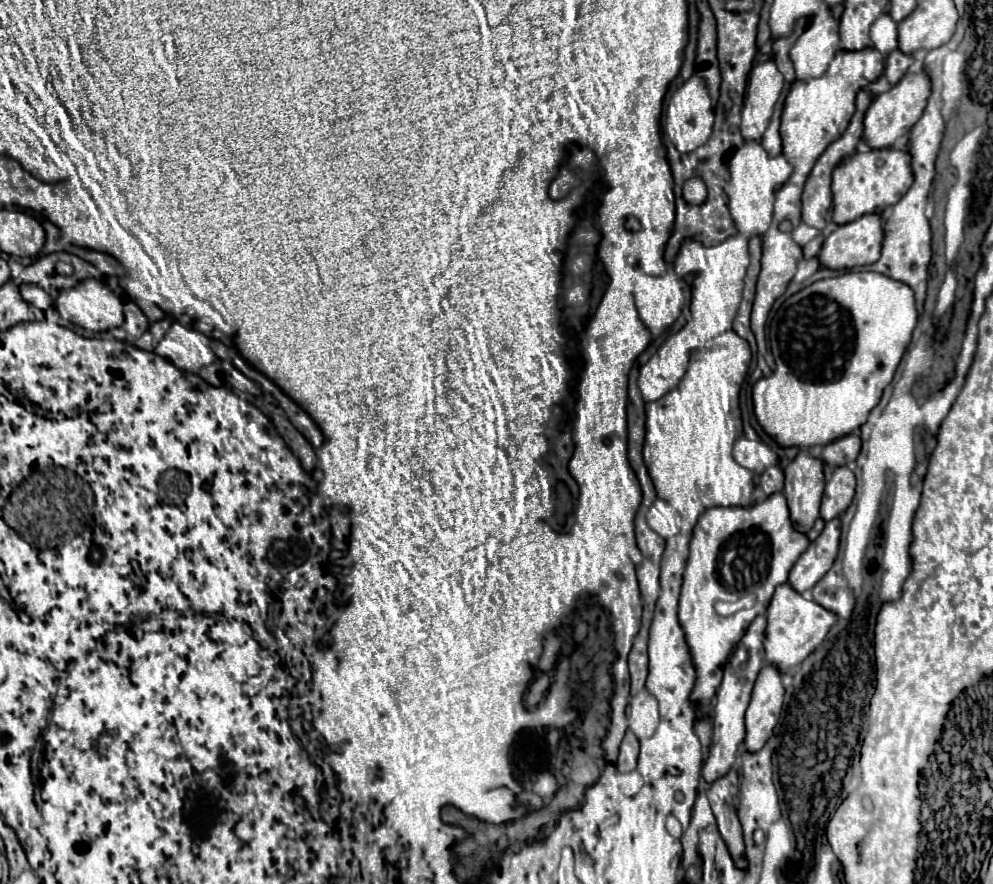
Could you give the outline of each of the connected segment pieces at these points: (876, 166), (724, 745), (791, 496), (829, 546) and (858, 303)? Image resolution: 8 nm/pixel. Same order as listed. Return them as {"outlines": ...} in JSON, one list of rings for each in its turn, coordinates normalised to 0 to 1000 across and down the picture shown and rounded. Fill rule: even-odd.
{"outlines":[[[[892,167],[892,170],[876,170],[872,174],[860,174],[852,179],[838,197],[838,219],[840,219],[840,253],[854,253],[870,242],[886,242],[892,244],[894,235],[912,219],[916,213],[916,179],[912,179],[912,170]]],[[[763,697],[759,699],[759,704],[753,708],[749,722],[743,726],[741,735],[737,738],[735,747],[731,749],[731,758],[729,758],[729,767],[727,774],[723,778],[721,785],[721,796],[719,796],[719,814],[717,814],[717,842],[715,842],[715,851],[713,857],[709,862],[707,869],[707,878],[711,880],[711,885],[719,885],[719,880],[725,880],[727,876],[731,876],[731,871],[735,871],[739,867],[741,860],[741,848],[749,837],[751,824],[749,824],[749,805],[753,801],[755,794],[755,785],[761,771],[761,765],[769,751],[769,735],[767,735],[767,722],[769,722],[769,710],[771,710],[771,699]]],[[[812,509],[790,529],[790,561],[794,566],[796,588],[808,604],[812,604],[824,586],[830,543],[830,523],[816,518]]],[[[838,588],[832,593],[830,602],[812,620],[812,624],[802,633],[796,645],[794,661],[804,672],[816,667],[838,643],[840,631],[844,627],[844,609],[846,595],[844,588]]],[[[850,308],[846,312],[840,314],[832,314],[832,317],[824,317],[820,321],[816,321],[814,326],[806,328],[804,333],[796,335],[788,348],[783,351],[783,355],[779,357],[777,367],[775,367],[775,396],[781,410],[781,419],[777,421],[775,428],[765,428],[759,439],[757,439],[757,455],[759,455],[759,468],[763,480],[767,482],[767,486],[783,500],[783,505],[810,505],[810,507],[818,507],[818,505],[832,505],[834,500],[848,495],[852,491],[862,489],[874,473],[876,464],[886,455],[890,439],[898,432],[900,421],[918,385],[918,373],[922,371],[922,362],[924,362],[924,353],[920,346],[920,330],[916,328],[916,324],[908,324],[908,319],[900,319],[898,314],[892,314],[890,310],[880,310],[880,308]]]]}

